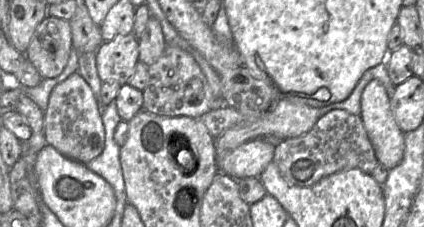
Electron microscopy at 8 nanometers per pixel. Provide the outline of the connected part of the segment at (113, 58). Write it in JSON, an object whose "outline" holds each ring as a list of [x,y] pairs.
{"outline":[[[133,33],[117,36],[96,51],[97,73],[102,82],[127,84],[139,61],[139,40]]]}

